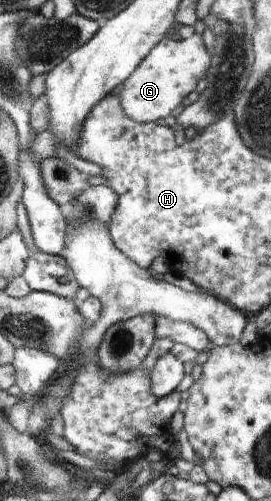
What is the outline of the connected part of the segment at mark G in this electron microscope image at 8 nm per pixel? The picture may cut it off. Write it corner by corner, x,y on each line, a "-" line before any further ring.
200,28
188,38
162,39
141,65
126,79
119,96
122,109
136,123
152,123
163,119
194,91
198,81
206,77
212,63
210,52
204,45

